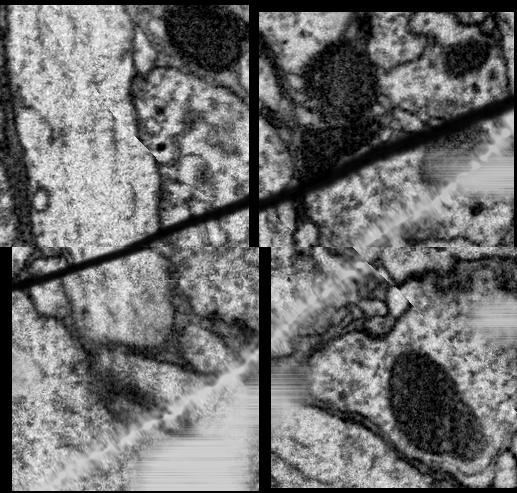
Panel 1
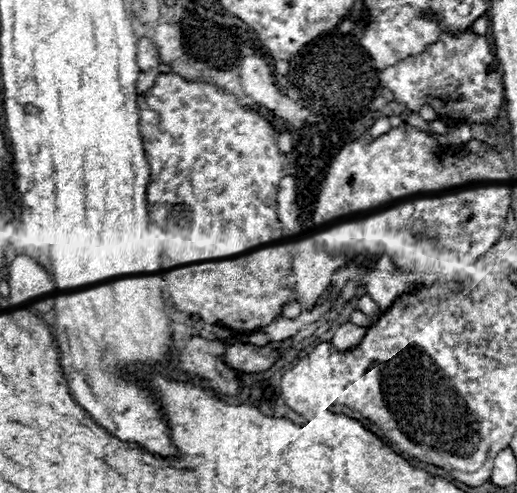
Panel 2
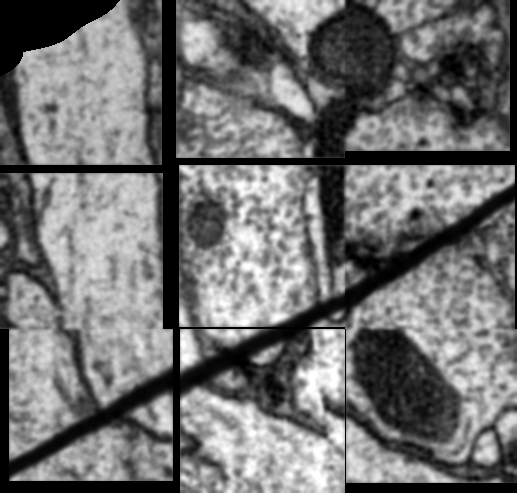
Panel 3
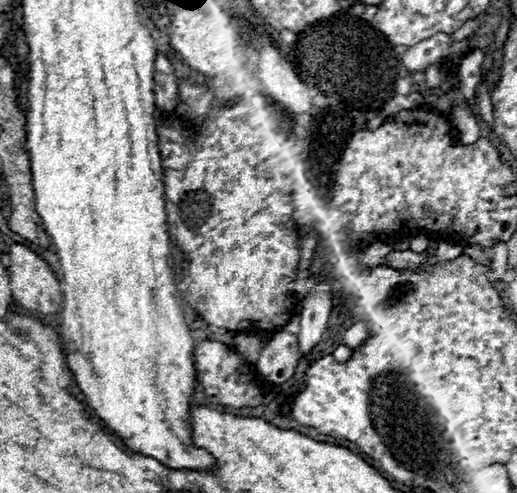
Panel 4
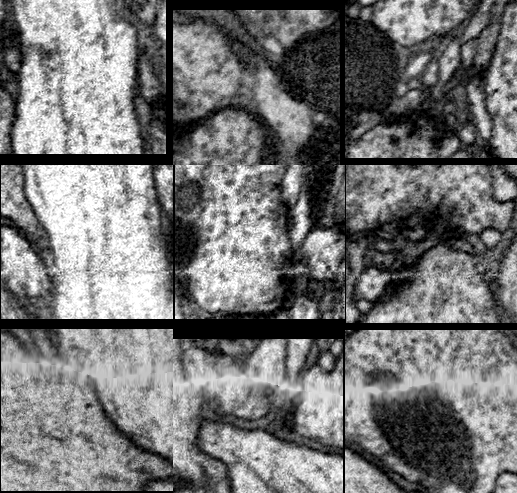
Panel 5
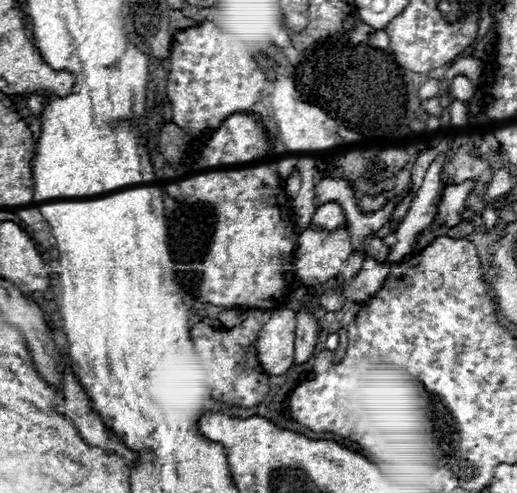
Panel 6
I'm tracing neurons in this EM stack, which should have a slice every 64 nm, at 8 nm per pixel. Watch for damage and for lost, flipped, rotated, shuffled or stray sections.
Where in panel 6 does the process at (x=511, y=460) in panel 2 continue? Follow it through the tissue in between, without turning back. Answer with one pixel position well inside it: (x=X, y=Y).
(x=509, y=484)

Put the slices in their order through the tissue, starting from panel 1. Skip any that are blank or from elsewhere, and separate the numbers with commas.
1, 2, 3, 4, 5, 6

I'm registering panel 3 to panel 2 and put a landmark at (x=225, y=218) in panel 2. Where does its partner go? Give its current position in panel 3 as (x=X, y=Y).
(x=253, y=219)

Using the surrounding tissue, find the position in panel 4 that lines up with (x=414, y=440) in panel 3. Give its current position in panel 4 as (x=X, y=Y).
(x=424, y=480)

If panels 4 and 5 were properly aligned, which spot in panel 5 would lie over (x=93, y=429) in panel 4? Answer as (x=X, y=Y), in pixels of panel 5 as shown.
(x=98, y=422)

